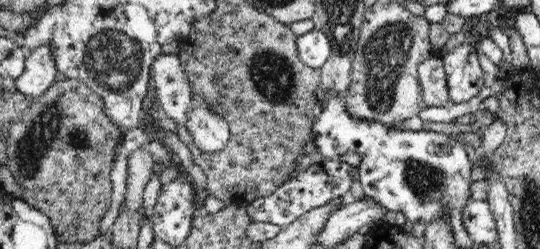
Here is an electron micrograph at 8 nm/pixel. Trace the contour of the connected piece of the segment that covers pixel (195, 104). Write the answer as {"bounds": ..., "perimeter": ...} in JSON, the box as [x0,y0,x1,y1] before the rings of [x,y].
{"bounds":[150,55,228,154],"perimeter":[[[160,55],[155,59],[150,69],[154,80],[155,93],[170,121],[183,123],[192,134],[195,144],[204,151],[218,154],[220,149],[228,143],[228,123],[218,115],[213,115],[209,108],[203,103],[203,99],[195,97],[192,87],[188,84],[183,71],[183,63],[176,55]]]}

